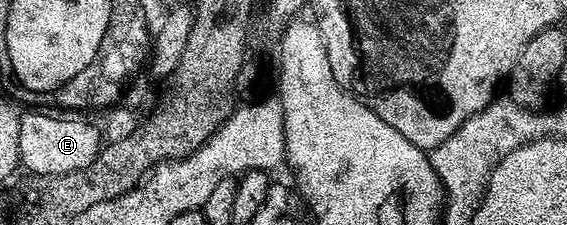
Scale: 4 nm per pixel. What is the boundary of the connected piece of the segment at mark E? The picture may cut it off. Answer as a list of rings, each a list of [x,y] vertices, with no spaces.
[[[38,110],[42,112],[25,112],[19,115],[20,122],[20,150],[18,158],[23,169],[34,172],[35,177],[39,176],[63,176],[64,174],[72,174],[72,170],[84,170],[84,166],[88,166],[93,162],[100,149],[103,147],[104,140],[100,135],[99,129],[93,128],[86,120],[73,120],[73,115],[58,114],[62,116],[49,116],[46,110]]]

